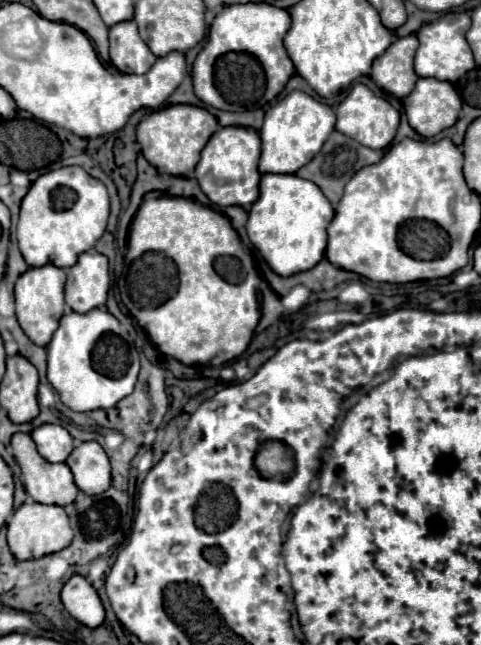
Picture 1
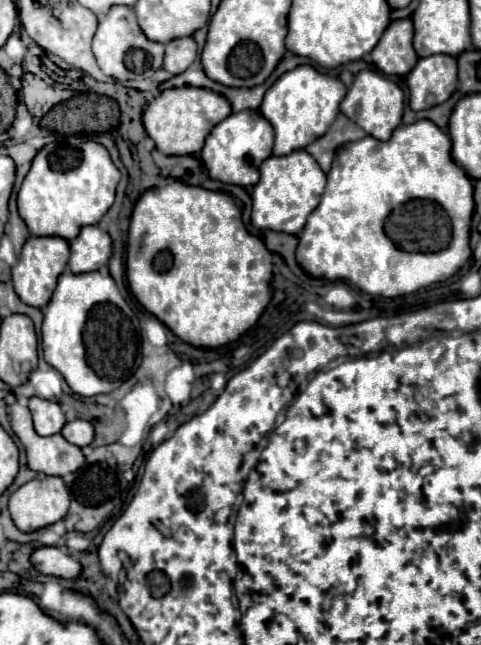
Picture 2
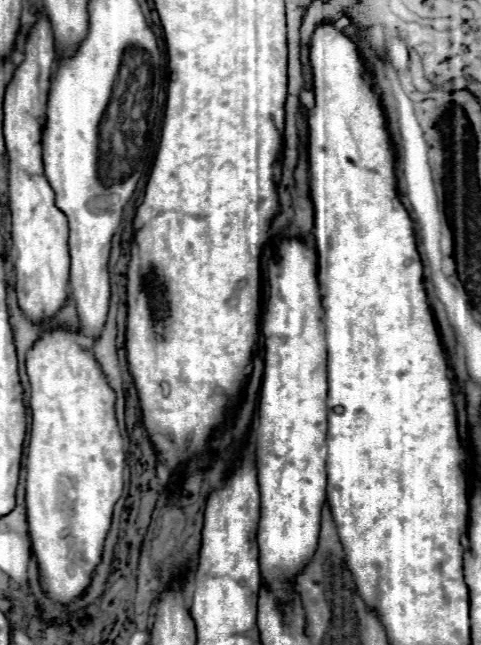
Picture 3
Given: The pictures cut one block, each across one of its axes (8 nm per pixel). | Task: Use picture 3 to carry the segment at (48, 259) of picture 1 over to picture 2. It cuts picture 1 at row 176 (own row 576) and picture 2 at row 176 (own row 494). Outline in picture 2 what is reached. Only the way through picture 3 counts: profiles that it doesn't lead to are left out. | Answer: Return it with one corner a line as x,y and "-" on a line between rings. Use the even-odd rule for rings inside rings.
62,142
46,144
34,158
30,172
26,174
22,188
18,192
18,214
26,222
32,236
60,236
64,240
74,240
82,226
98,224
100,218
114,204
114,192
120,182
120,172
112,164
108,150
98,142
84,142
82,148
72,148

